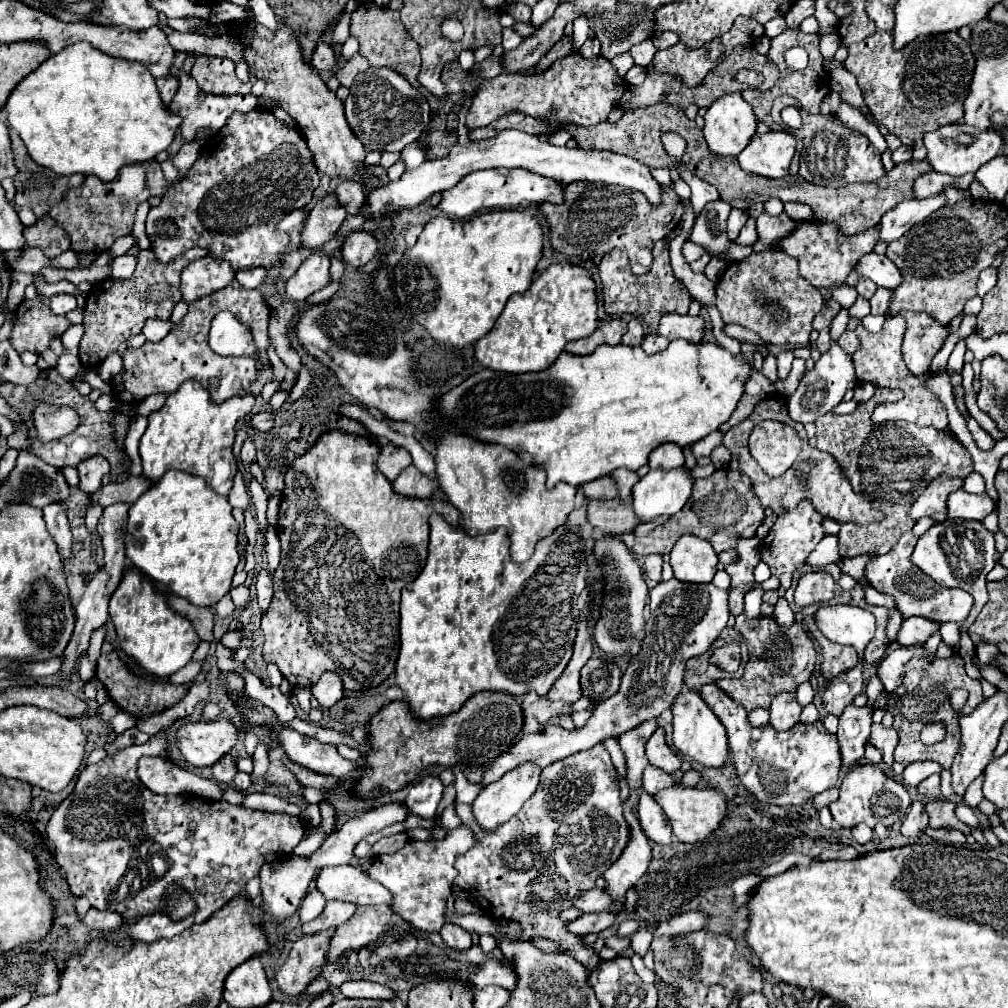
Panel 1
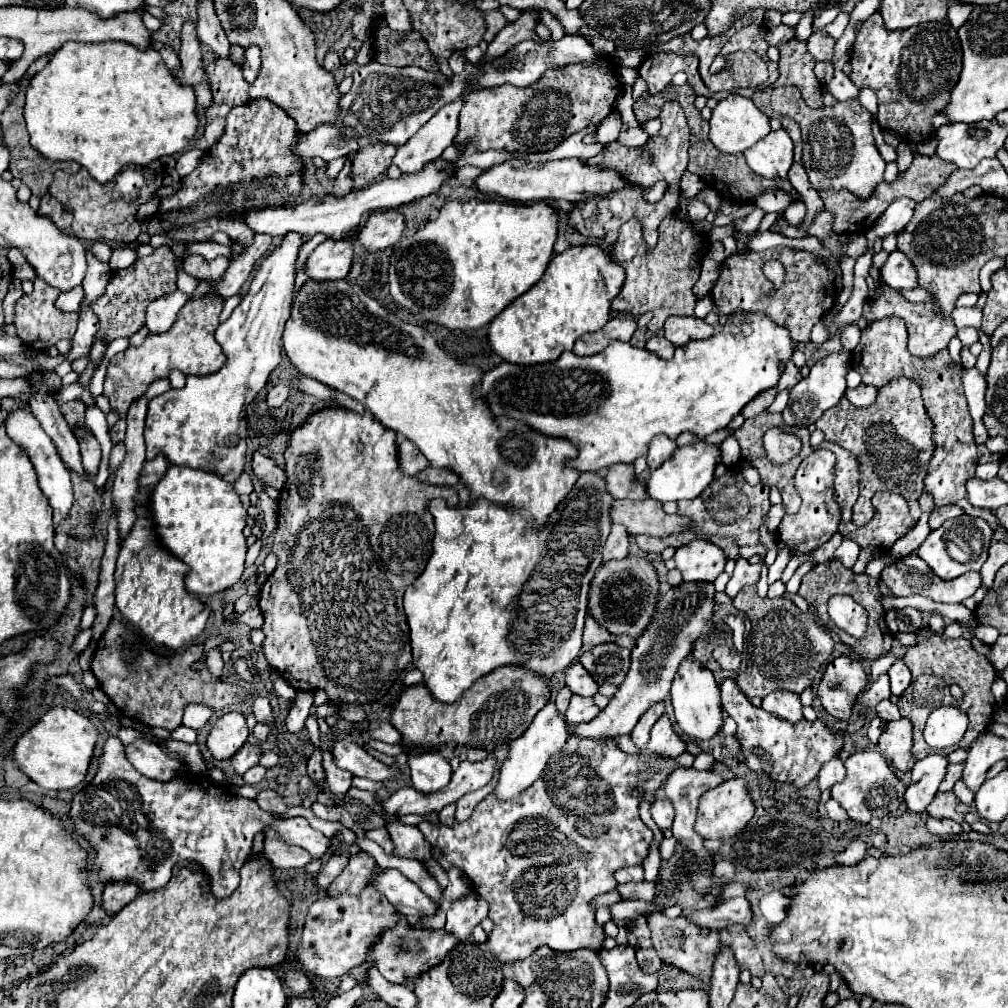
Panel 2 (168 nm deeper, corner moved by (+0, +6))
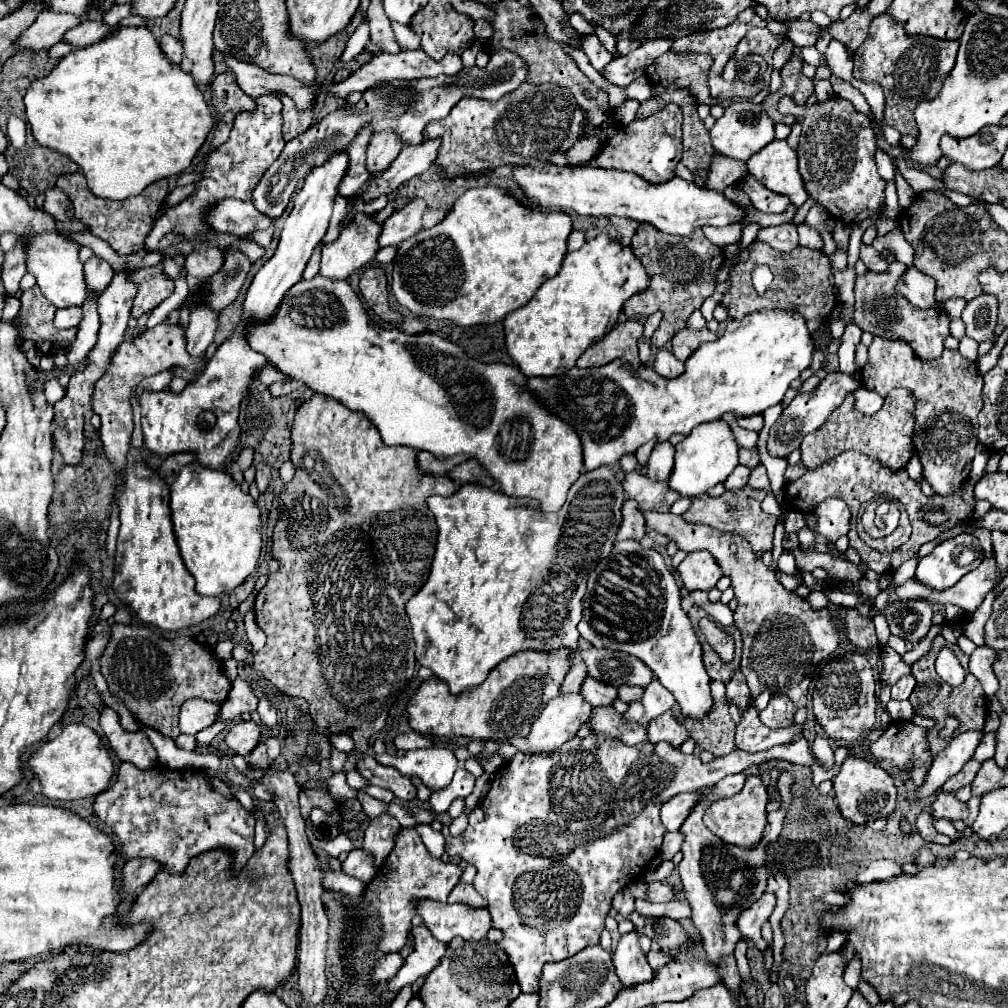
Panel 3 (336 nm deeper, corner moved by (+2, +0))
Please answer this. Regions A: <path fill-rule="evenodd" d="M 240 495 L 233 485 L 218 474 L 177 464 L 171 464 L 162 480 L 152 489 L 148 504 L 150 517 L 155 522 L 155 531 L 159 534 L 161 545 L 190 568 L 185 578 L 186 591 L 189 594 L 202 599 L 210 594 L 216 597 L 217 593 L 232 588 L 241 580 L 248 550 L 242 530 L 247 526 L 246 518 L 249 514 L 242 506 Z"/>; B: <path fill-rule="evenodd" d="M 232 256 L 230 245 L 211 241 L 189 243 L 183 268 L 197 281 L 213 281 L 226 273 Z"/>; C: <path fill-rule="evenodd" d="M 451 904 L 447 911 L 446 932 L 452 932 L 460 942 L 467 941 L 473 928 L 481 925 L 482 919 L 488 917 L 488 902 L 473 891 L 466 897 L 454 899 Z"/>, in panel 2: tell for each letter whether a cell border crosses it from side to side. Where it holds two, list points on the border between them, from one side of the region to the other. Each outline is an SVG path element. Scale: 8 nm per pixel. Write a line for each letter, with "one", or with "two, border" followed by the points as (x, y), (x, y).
A: one
B: two, border (187, 255), (194, 252), (209, 260), (214, 259), (218, 255), (224, 255), (229, 259)
C: one

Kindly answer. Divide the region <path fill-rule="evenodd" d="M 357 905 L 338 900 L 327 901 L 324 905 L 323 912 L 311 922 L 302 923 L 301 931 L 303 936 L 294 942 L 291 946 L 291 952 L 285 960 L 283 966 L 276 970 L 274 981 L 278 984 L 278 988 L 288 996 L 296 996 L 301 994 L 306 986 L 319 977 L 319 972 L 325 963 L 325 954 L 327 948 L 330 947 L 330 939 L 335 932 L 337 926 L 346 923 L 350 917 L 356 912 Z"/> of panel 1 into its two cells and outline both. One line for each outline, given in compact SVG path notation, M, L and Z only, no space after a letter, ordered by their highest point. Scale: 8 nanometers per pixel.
M338 900L327 901L323 912L311 922L302 923L301 931L305 936L317 935L320 932L336 929L346 923L356 912L357 905Z
M330 929L317 935L303 935L294 942L287 960L274 976L274 981L284 994L301 994L312 980L319 977L334 932L335 929Z

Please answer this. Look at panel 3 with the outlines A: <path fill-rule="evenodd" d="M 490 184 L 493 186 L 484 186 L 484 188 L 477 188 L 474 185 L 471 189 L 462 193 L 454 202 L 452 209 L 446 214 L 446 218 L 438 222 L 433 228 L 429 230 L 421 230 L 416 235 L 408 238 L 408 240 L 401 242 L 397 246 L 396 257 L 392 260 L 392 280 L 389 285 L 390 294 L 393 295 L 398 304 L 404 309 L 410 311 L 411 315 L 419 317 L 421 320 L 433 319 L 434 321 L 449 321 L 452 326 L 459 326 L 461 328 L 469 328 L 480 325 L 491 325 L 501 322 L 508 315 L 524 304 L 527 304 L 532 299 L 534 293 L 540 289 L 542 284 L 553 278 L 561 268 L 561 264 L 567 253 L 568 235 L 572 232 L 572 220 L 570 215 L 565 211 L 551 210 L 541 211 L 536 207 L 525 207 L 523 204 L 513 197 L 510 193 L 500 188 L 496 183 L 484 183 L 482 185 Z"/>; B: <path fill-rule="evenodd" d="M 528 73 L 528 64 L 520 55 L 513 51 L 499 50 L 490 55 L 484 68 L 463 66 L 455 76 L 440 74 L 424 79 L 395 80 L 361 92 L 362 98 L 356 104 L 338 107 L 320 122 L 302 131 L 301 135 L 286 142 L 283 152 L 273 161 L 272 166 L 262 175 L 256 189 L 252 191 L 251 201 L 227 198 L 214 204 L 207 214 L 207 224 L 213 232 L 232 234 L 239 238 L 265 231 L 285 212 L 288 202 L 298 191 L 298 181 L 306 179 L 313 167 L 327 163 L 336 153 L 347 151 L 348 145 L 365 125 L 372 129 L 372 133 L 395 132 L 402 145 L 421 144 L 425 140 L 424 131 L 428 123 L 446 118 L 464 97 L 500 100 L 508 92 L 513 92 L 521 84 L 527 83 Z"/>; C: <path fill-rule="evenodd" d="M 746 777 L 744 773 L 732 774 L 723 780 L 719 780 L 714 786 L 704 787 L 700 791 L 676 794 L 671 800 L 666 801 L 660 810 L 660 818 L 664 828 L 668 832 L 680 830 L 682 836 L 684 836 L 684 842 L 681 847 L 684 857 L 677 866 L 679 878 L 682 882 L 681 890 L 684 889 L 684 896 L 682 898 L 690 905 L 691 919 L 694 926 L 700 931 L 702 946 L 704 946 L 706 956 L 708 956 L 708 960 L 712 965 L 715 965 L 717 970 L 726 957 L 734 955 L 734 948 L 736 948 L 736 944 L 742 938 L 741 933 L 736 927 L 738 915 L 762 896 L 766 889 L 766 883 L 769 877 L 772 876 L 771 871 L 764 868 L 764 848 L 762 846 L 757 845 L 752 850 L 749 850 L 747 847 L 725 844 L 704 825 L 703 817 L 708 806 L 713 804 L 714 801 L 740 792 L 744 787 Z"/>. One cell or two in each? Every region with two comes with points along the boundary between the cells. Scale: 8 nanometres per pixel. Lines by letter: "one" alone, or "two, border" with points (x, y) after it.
A: one
B: two, border (251, 201), (259, 211), (275, 218)
C: two, border (700, 791), (695, 804), (679, 826), (679, 829)

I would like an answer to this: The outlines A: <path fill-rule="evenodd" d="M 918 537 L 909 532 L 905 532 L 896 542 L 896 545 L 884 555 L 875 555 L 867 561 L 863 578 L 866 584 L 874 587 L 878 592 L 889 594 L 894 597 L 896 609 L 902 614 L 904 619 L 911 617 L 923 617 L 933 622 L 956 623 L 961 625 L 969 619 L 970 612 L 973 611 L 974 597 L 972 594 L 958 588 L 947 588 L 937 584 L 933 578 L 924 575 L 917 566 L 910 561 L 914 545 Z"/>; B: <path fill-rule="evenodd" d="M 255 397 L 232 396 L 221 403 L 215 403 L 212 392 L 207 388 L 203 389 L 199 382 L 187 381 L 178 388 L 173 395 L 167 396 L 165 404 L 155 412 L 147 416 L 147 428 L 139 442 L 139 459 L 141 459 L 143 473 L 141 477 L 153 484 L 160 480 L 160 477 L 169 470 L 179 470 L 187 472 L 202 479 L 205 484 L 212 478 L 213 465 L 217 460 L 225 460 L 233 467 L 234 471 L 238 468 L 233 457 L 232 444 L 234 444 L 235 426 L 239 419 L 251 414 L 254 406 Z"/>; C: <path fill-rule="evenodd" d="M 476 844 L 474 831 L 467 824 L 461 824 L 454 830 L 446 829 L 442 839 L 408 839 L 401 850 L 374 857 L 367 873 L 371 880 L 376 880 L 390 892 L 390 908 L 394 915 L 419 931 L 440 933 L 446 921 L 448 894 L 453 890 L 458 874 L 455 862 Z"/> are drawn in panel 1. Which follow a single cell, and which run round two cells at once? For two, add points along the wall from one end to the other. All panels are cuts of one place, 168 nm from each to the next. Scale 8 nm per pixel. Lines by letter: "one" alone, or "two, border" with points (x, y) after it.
A: one
B: one
C: one

